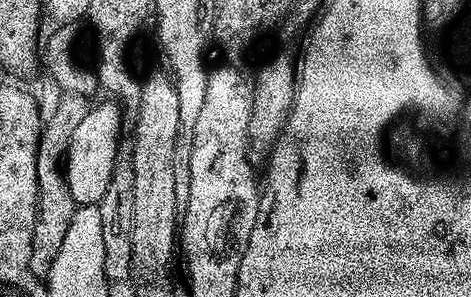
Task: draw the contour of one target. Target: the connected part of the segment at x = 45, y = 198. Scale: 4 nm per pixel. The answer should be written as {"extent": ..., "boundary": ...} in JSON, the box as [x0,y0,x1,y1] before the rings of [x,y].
{"extent":[30,93,90,277],"boundary":[[[64,93],[57,101],[52,116],[47,116],[40,132],[40,144],[36,154],[36,168],[38,169],[38,202],[36,203],[36,224],[34,225],[34,241],[30,249],[30,269],[37,277],[47,276],[50,265],[54,265],[54,257],[58,257],[58,249],[62,249],[62,241],[66,238],[66,229],[70,229],[70,221],[76,212],[77,203],[70,197],[68,176],[66,174],[66,156],[68,146],[78,129],[78,124],[83,121],[90,106],[89,100],[83,95]]]}

